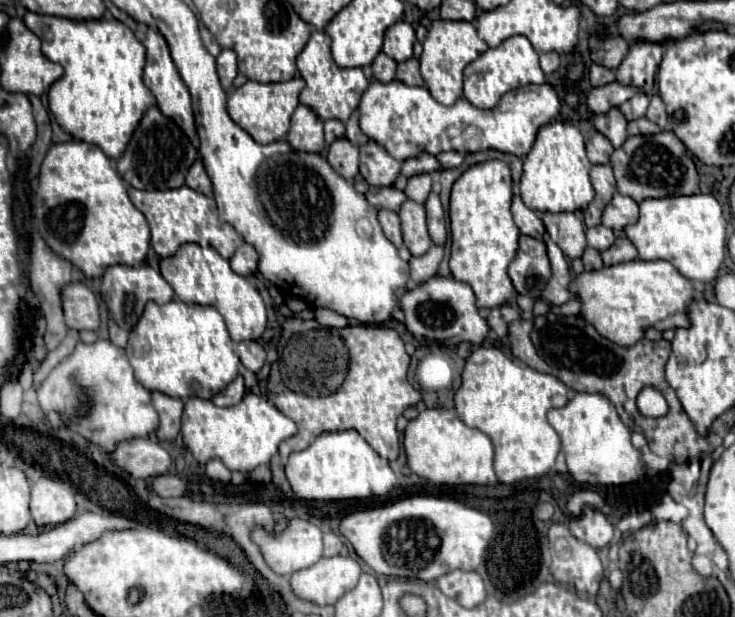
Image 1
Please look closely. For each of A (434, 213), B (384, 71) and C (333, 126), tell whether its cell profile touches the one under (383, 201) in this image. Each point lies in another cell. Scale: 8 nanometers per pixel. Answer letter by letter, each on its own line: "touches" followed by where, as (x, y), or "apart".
A: apart
B: apart
C: apart

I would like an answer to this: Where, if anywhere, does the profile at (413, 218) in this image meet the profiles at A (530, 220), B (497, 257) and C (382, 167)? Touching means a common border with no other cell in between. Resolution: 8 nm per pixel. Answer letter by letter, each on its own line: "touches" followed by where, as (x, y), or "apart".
A: apart
B: apart
C: apart

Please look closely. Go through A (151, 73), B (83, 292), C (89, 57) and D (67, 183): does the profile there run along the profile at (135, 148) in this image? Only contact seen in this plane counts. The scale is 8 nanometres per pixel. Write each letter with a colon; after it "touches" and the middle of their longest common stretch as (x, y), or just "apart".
A: touches (174, 123)
B: apart
C: touches (133, 131)
D: touches (119, 174)

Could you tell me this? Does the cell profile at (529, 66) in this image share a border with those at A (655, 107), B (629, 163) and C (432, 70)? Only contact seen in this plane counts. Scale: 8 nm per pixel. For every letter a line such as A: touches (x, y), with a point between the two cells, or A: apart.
A: apart
B: apart
C: touches (464, 70)

